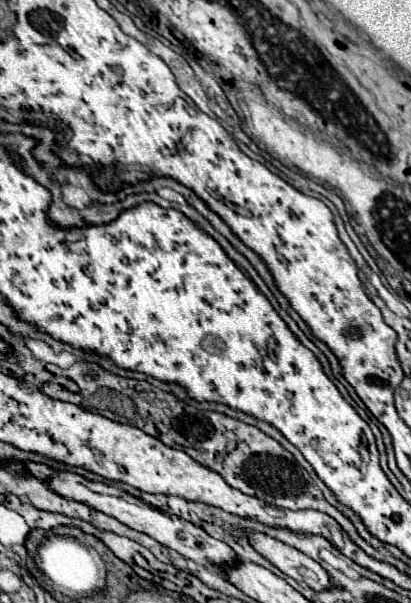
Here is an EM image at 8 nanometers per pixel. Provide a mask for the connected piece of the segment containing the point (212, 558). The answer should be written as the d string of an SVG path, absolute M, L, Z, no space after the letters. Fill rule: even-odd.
M25 462L25 472L41 482L45 482L49 486L51 492L67 498L67 500L75 500L75 502L81 502L81 504L87 504L107 516L113 516L115 520L127 524L129 528L137 530L137 532L143 532L143 534L149 534L151 538L155 538L159 544L167 546L167 548L173 548L177 550L181 556L197 562L197 564L203 564L203 566L215 566L219 568L221 564L227 564L231 562L237 554L221 540L215 540L211 538L209 534L205 534L201 528L197 528L195 524L175 516L175 514L167 514L167 512L161 512L153 506L149 506L147 502L143 502L141 498L135 498L119 488L113 488L109 484L103 484L103 482L95 482L95 480L87 480L85 476L79 476L79 474L73 474L73 472L67 472L67 470L55 470L47 464L41 464L41 462Z

